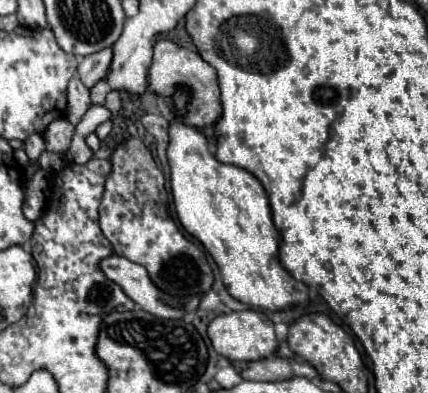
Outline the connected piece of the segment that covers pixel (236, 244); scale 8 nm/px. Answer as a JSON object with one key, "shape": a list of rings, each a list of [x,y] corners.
{"shape":[[[180,87],[172,95],[174,103],[174,123],[168,127],[168,149],[166,157],[170,163],[170,185],[172,185],[172,197],[174,197],[174,207],[176,215],[182,223],[185,232],[196,237],[203,247],[210,253],[216,265],[220,267],[224,285],[228,293],[250,305],[250,307],[260,307],[268,311],[280,311],[286,309],[288,305],[306,305],[308,303],[308,287],[302,281],[296,281],[280,263],[278,259],[278,243],[280,243],[280,233],[276,231],[272,223],[272,211],[268,205],[268,195],[262,187],[262,183],[248,173],[246,169],[240,169],[236,165],[224,165],[216,161],[216,157],[208,149],[208,139],[194,127],[186,125],[182,121],[186,113],[186,105],[190,101],[190,91],[186,87]]]}

